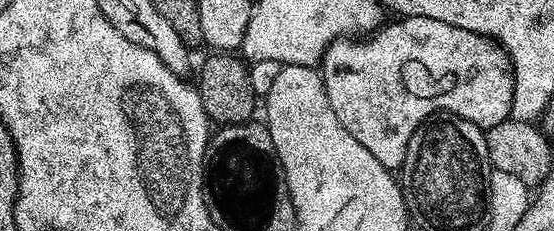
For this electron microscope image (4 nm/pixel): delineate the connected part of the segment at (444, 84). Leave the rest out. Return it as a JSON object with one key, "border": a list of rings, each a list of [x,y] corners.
{"border":[[[403,16],[399,22],[388,21],[378,30],[363,36],[336,38],[323,53],[321,73],[329,104],[341,120],[341,128],[364,148],[369,148],[387,170],[398,171],[413,132],[427,118],[437,114],[456,114],[486,131],[511,117],[515,74],[503,47],[493,38],[474,34],[465,28],[453,28],[445,20],[429,20],[429,16]]]}

